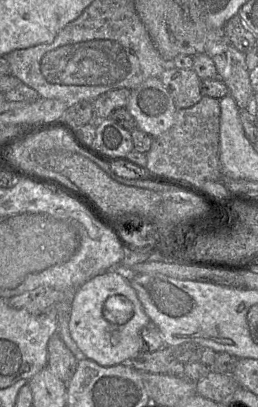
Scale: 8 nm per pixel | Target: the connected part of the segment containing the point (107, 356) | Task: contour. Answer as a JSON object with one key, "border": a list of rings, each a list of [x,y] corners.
{"border":[[[110,270],[92,278],[76,291],[72,301],[69,320],[71,337],[86,359],[101,366],[128,363],[143,351],[141,331],[151,321],[127,273]]]}

